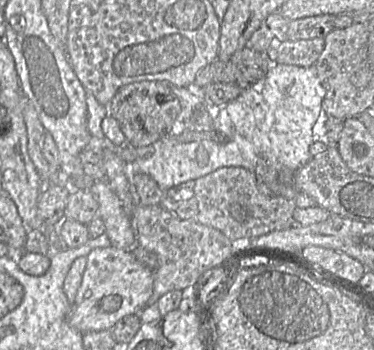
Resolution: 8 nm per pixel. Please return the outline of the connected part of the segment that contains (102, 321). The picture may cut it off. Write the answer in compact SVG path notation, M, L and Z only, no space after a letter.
M113 246L96 248L87 256L82 276L69 316L69 324L81 331L111 329L125 316L138 314L153 292L153 270L140 263L129 249Z

